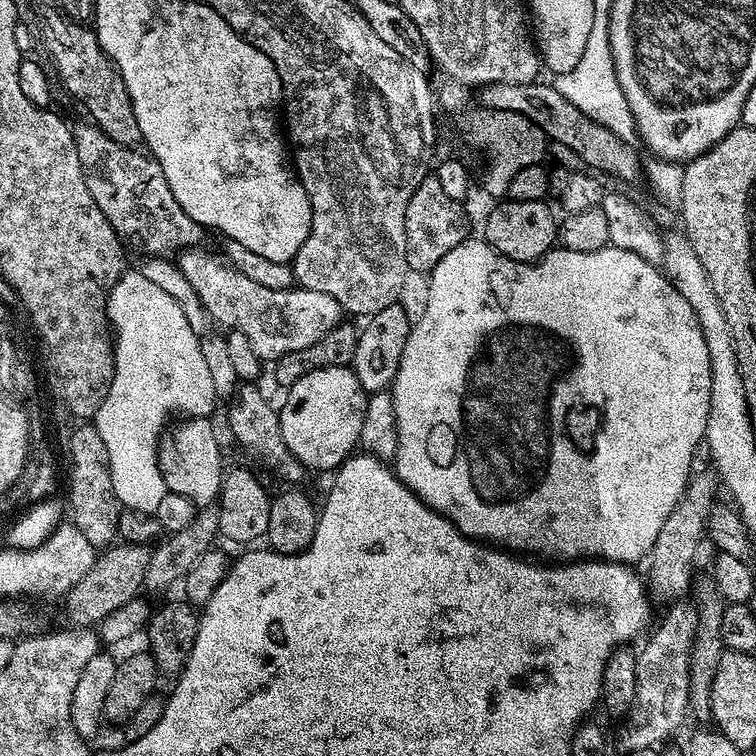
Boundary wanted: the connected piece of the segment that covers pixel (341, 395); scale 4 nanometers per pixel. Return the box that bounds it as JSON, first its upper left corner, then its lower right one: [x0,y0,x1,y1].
[279,366,368,470]

